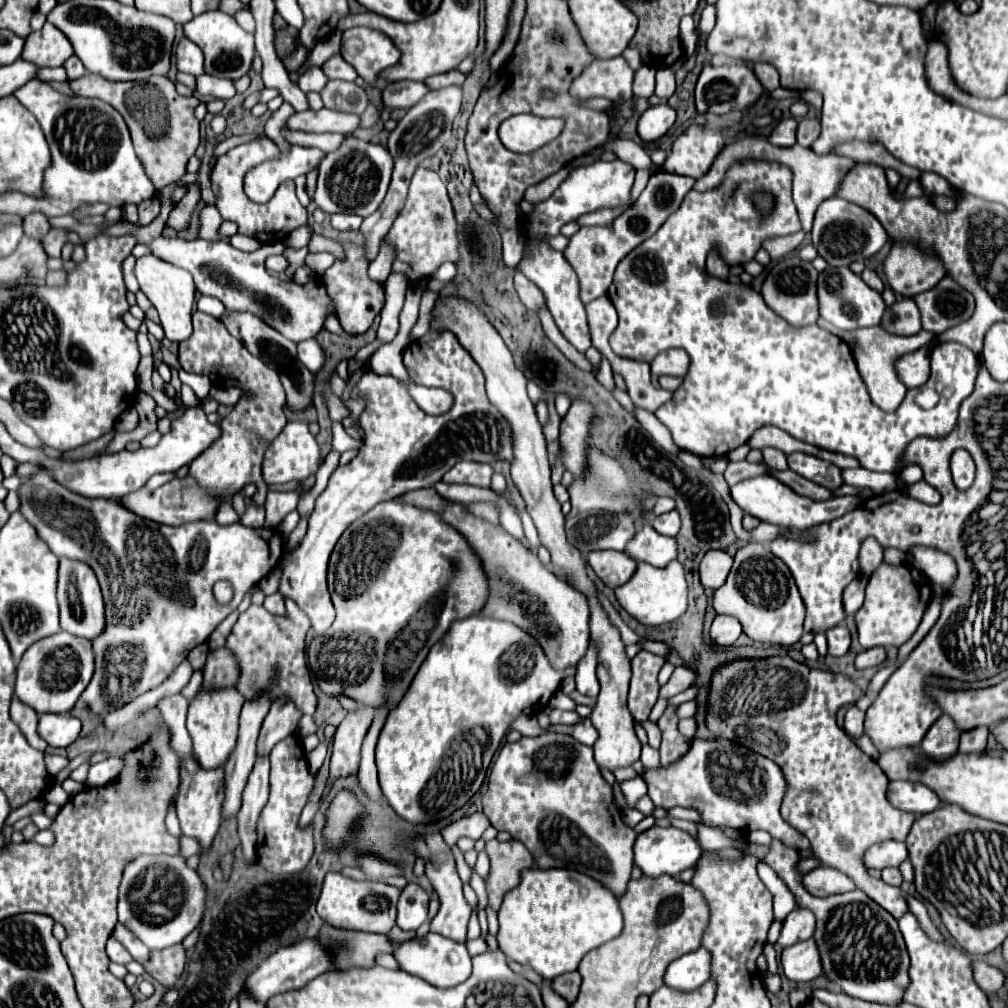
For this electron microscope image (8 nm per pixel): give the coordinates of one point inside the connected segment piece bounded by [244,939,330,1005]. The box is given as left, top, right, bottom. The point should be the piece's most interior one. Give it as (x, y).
(291, 968)

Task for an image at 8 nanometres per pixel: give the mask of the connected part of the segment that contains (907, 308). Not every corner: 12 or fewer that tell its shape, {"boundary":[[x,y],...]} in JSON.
{"boundary":[[900,299],[886,309],[882,327],[894,335],[922,329],[914,299]]}

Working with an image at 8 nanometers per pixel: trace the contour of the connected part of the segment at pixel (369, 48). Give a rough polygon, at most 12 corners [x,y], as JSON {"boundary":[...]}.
{"boundary":[[368,27],[342,33],[340,55],[366,83],[400,61],[392,39]]}

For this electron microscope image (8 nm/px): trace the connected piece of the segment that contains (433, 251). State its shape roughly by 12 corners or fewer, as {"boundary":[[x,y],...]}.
{"boundary":[[416,167],[384,239],[392,273],[428,281],[460,259],[458,223],[436,171]]}

